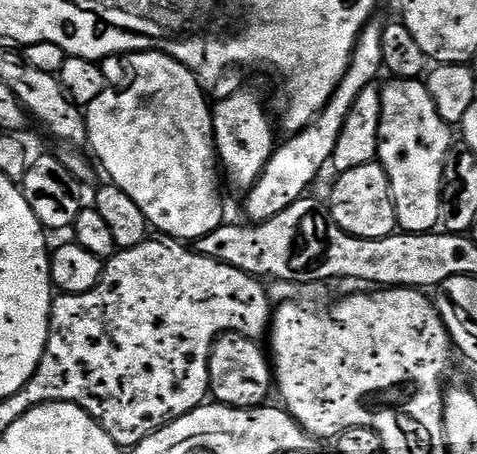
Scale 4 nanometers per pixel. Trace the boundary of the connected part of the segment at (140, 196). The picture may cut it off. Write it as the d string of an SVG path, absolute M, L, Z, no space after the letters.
M157 50L118 54L103 59L102 65L108 82L102 96L86 107L87 145L96 153L98 166L100 161L101 168L108 173L107 181L122 188L142 208L149 227L169 239L192 244L225 225L224 202L220 199L222 174L218 169L216 137L212 134L212 106L194 72L174 60L174 56Z

